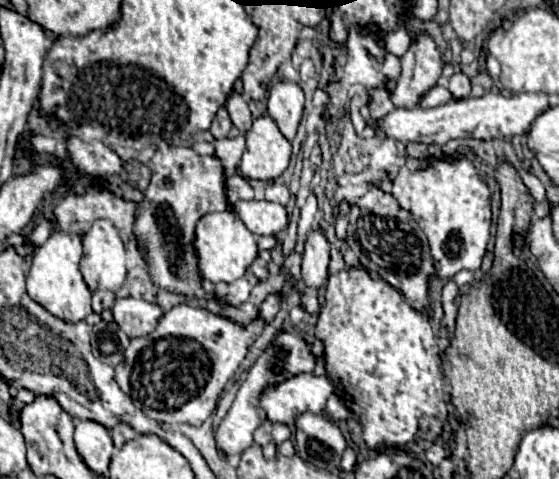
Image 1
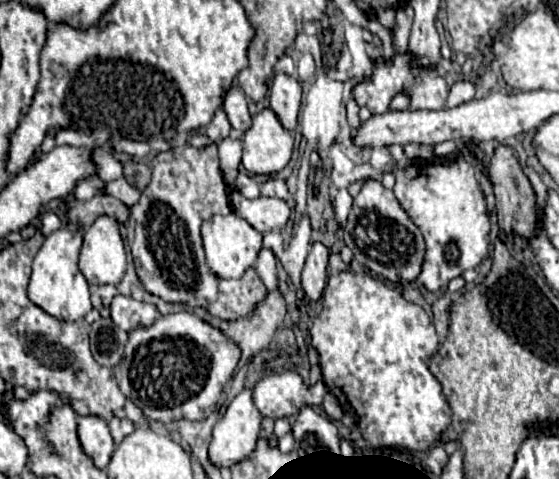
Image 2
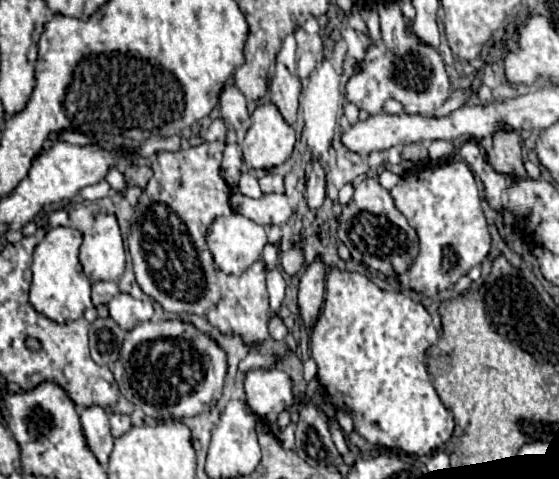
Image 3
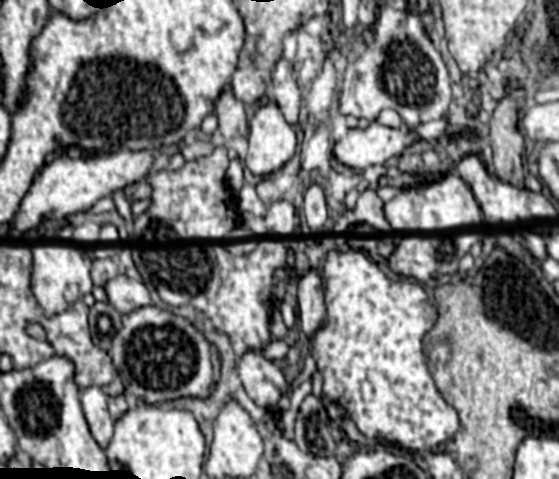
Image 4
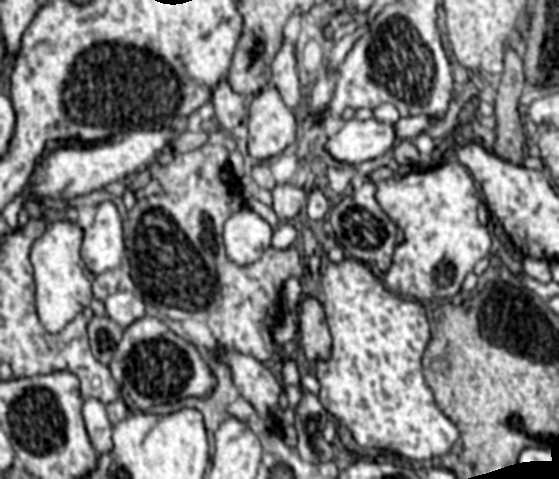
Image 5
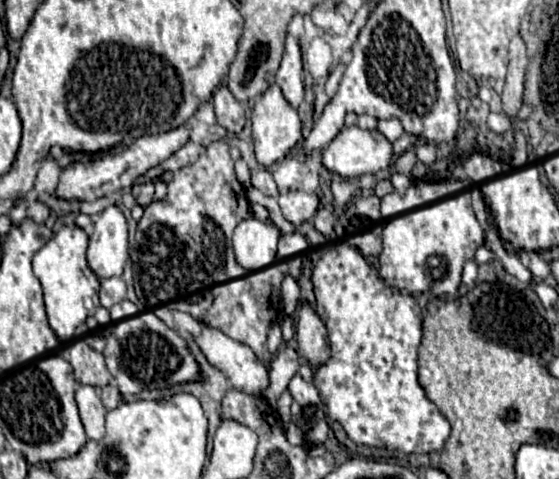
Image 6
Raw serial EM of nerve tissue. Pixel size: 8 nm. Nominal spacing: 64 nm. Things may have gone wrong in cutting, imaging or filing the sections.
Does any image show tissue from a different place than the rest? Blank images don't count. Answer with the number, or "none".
none

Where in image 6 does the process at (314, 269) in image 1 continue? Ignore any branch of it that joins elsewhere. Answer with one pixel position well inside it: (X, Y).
(313, 339)

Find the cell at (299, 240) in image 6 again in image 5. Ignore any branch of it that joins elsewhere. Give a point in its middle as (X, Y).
(287, 234)

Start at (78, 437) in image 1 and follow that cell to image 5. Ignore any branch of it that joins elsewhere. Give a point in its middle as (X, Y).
(99, 427)

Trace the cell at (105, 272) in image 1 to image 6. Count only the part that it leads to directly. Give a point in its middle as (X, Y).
(108, 251)

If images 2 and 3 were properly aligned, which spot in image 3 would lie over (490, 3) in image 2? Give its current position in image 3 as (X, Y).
(490, 3)

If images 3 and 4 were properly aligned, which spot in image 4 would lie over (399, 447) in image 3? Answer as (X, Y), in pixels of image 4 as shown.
(399, 439)

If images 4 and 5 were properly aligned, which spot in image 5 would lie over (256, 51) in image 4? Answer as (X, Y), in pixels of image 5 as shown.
(256, 44)

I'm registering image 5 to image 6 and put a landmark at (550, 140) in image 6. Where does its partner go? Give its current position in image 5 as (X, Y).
(544, 128)

